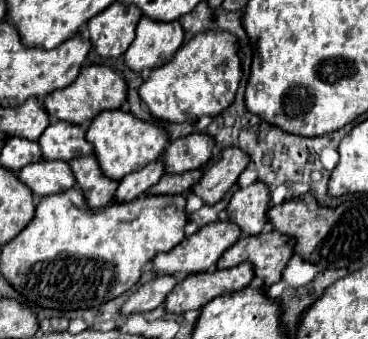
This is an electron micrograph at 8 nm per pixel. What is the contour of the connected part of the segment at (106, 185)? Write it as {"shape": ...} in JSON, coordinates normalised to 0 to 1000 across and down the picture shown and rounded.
{"shape":[[[255,454],[228,460],[228,466],[201,466],[190,490],[207,519],[207,537],[228,560],[228,578],[245,614],[277,614],[310,590],[321,537],[283,519]]]}

